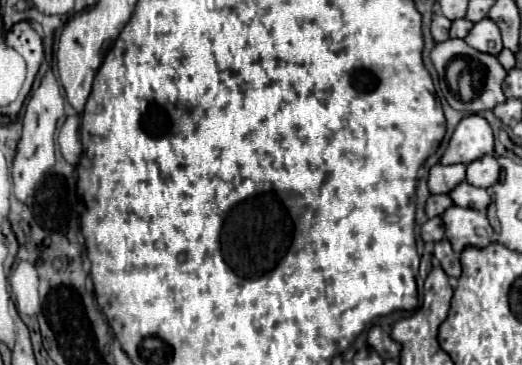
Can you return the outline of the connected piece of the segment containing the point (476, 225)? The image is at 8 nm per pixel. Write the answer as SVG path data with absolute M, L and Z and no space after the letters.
M449 207L443 215L445 237L451 241L453 251L461 253L465 247L485 247L493 241L493 227L485 213L463 207Z

